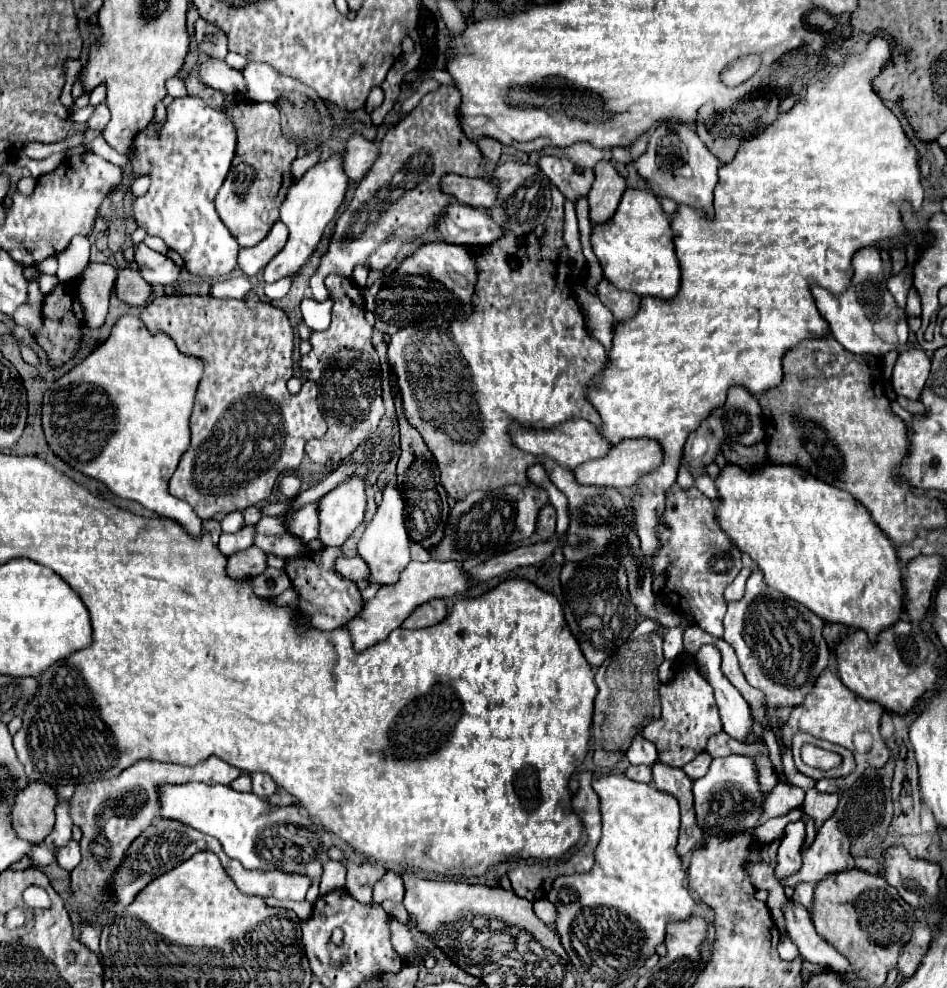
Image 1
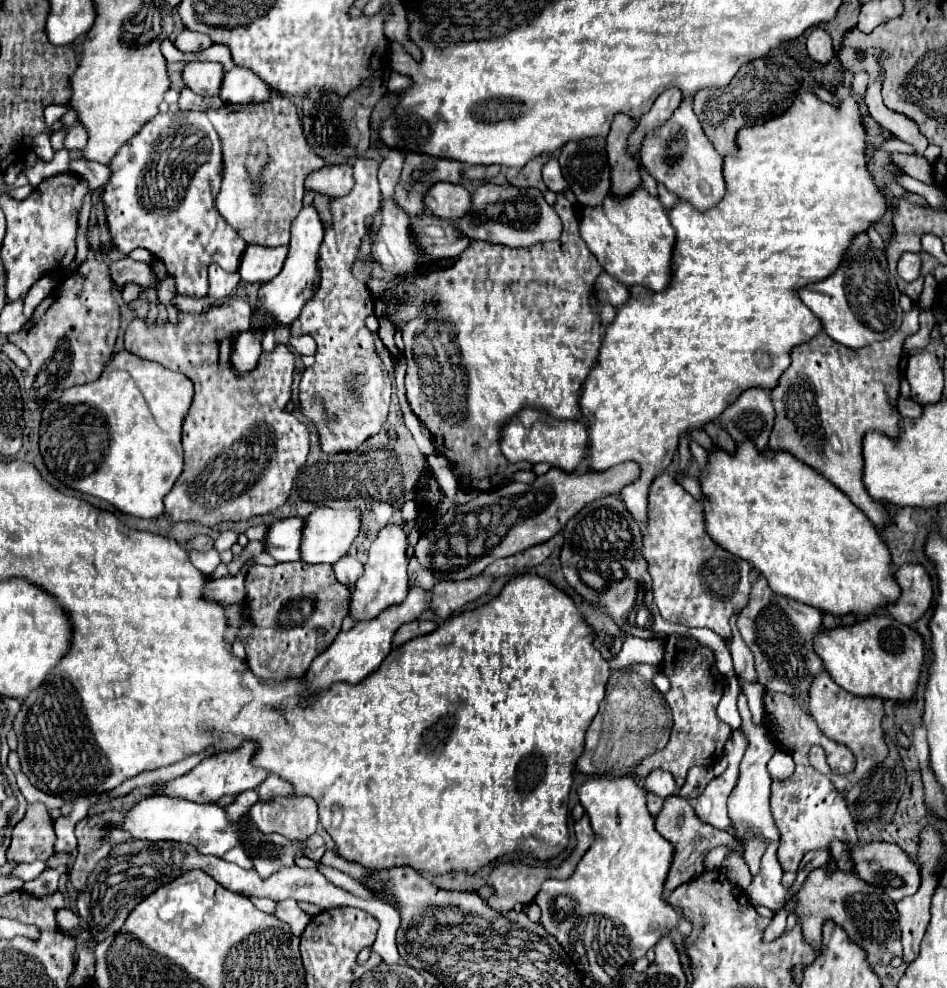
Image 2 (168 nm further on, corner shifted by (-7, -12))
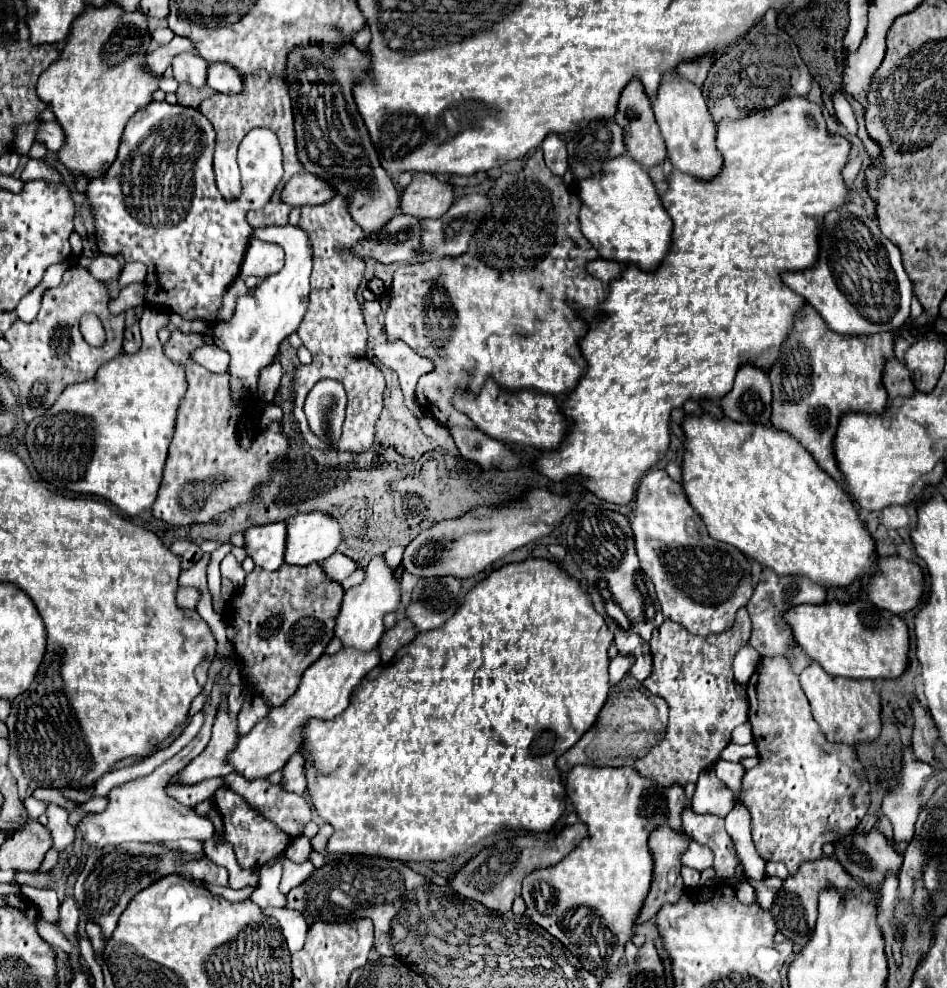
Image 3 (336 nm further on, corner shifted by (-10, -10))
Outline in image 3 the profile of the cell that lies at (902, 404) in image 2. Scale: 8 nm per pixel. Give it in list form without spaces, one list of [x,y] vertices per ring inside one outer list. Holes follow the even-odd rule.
[[[893,357],[893,359],[889,359],[885,363],[885,369],[883,369],[883,385],[885,385],[885,389],[887,389],[887,393],[889,393],[891,399],[897,397],[897,395],[909,397],[915,391],[913,383],[909,379],[907,365],[901,363],[897,357]]]

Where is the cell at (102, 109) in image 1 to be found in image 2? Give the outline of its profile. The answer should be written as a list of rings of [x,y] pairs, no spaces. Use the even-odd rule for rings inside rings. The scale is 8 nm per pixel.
[[[82,125],[68,127],[68,135],[66,135],[66,141],[64,141],[66,149],[82,151],[86,147],[86,143],[88,143],[88,131]]]

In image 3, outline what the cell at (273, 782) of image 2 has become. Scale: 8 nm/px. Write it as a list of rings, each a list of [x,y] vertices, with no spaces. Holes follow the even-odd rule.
[[[295,753],[289,763],[283,769],[283,783],[281,787],[285,787],[291,793],[303,795],[307,791],[307,777],[305,777],[305,757],[303,753]]]

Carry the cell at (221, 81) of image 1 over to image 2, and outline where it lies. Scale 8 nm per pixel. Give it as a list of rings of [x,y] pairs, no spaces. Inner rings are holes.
[[[188,63],[182,77],[196,95],[216,97],[222,87],[224,67],[220,63]]]

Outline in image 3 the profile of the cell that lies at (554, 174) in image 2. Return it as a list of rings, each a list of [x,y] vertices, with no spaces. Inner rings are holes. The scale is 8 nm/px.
[[[549,133],[543,141],[543,151],[545,151],[545,163],[551,167],[551,171],[557,175],[563,175],[567,171],[567,145],[565,145],[565,141],[559,135]]]

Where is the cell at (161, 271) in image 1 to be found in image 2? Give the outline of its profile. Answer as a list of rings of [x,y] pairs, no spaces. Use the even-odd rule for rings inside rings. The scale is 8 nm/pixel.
[[[130,257],[126,259],[120,259],[120,261],[114,261],[110,265],[110,273],[112,273],[112,279],[118,283],[118,285],[126,285],[126,283],[138,283],[142,287],[152,287],[156,289],[160,279],[158,275],[154,273],[152,265],[150,263],[142,263],[142,261],[134,261]]]

